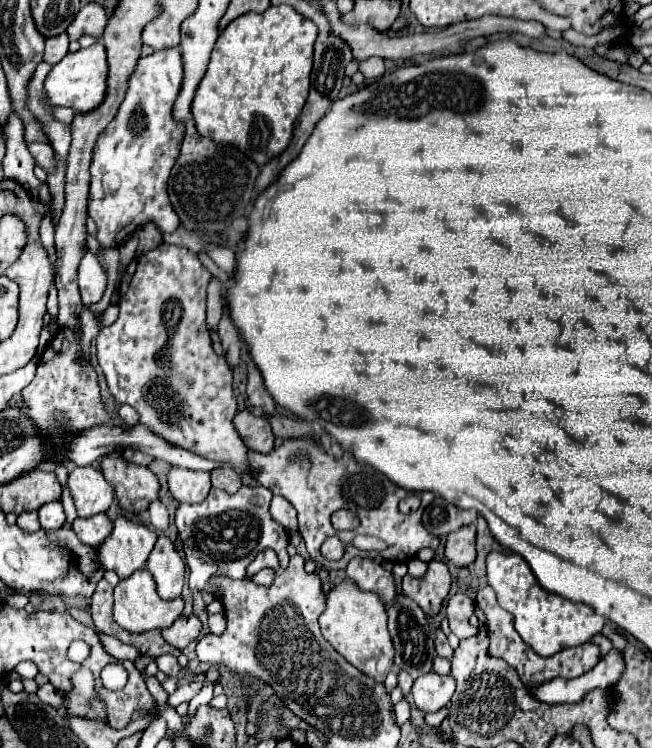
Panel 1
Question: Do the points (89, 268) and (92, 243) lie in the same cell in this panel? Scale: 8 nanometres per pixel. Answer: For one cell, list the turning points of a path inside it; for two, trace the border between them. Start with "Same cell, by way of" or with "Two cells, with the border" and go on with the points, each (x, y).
Two cells, with the border (83, 304), (94, 305), (100, 302), (107, 288), (107, 272), (103, 269), (101, 264), (99, 264), (97, 257), (93, 255), (91, 250), (87, 249)

